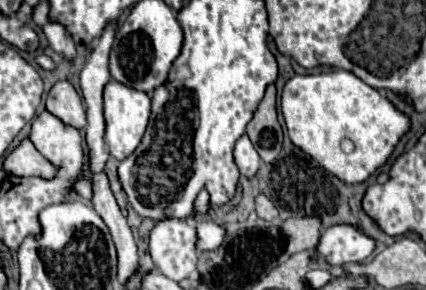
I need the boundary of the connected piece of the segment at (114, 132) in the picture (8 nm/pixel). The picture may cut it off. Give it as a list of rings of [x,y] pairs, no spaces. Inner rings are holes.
[[[109,81],[103,93],[105,101],[105,141],[111,157],[117,161],[127,159],[141,143],[149,117],[151,117],[151,97],[147,93],[139,93],[137,89],[127,89],[127,85],[119,85],[117,81]]]

